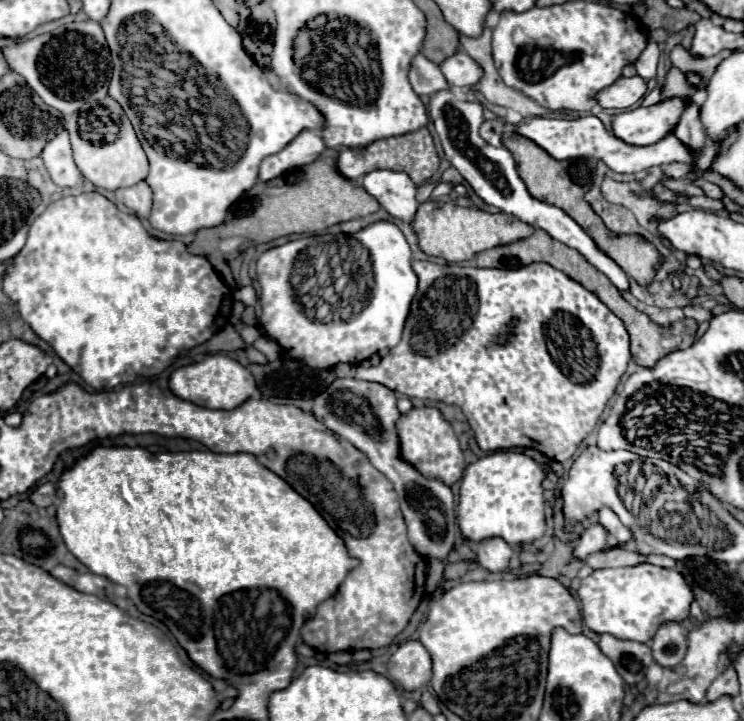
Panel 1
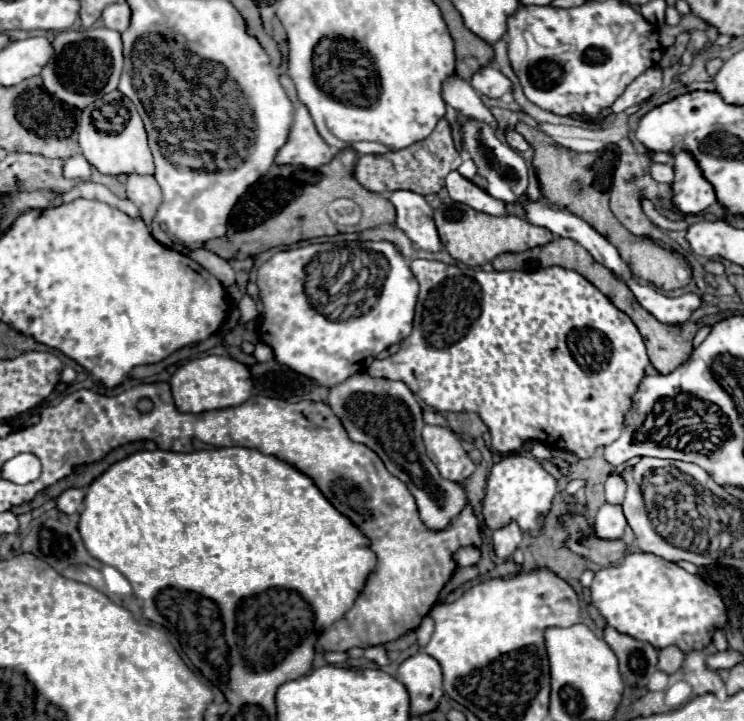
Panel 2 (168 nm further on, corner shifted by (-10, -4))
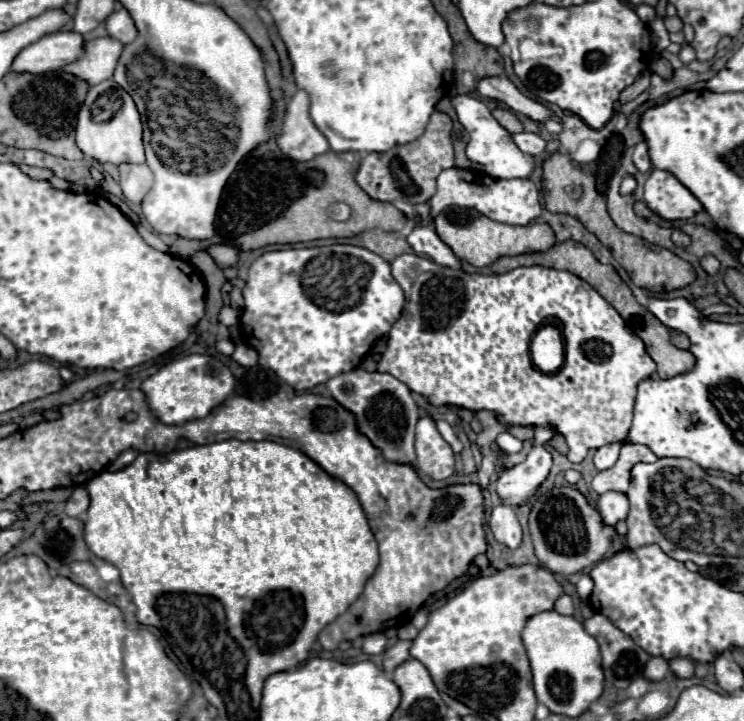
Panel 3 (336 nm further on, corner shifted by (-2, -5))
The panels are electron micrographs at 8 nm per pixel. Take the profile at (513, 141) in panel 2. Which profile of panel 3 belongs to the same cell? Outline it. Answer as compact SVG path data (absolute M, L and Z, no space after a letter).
M522 131L522 133L514 135L514 143L524 153L530 153L530 155L542 155L544 149L546 149L546 141L538 133L528 133L528 131Z

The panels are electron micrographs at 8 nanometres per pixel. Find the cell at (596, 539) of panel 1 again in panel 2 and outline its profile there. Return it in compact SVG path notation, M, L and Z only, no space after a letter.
M604 504L594 520L594 532L598 538L604 540L616 540L622 538L624 528L626 528L626 518L622 514L620 506L612 506L612 504Z

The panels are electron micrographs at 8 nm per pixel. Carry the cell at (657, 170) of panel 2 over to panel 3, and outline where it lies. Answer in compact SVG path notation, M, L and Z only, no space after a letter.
M640 141L636 147L634 147L634 165L638 167L638 171L642 173L648 173L652 169L652 163L650 163L650 155L644 151L644 143L646 141Z

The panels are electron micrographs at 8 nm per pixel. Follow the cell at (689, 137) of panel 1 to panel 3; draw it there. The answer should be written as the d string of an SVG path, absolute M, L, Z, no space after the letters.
M654 169L644 183L646 205L666 221L690 219L702 211L702 203L668 171Z

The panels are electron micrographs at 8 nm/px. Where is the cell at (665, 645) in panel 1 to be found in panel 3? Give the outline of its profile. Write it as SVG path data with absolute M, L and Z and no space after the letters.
M650 657L650 661L644 667L644 677L648 681L662 681L670 671L670 665L664 657Z

